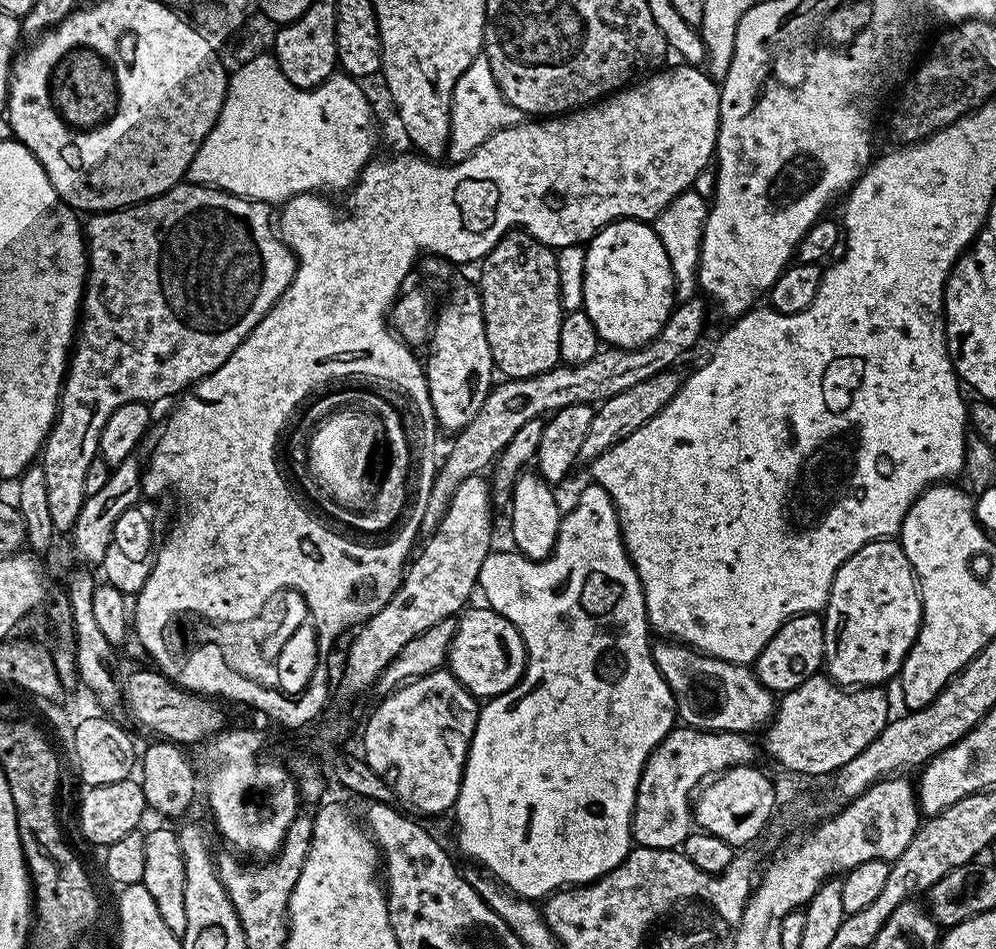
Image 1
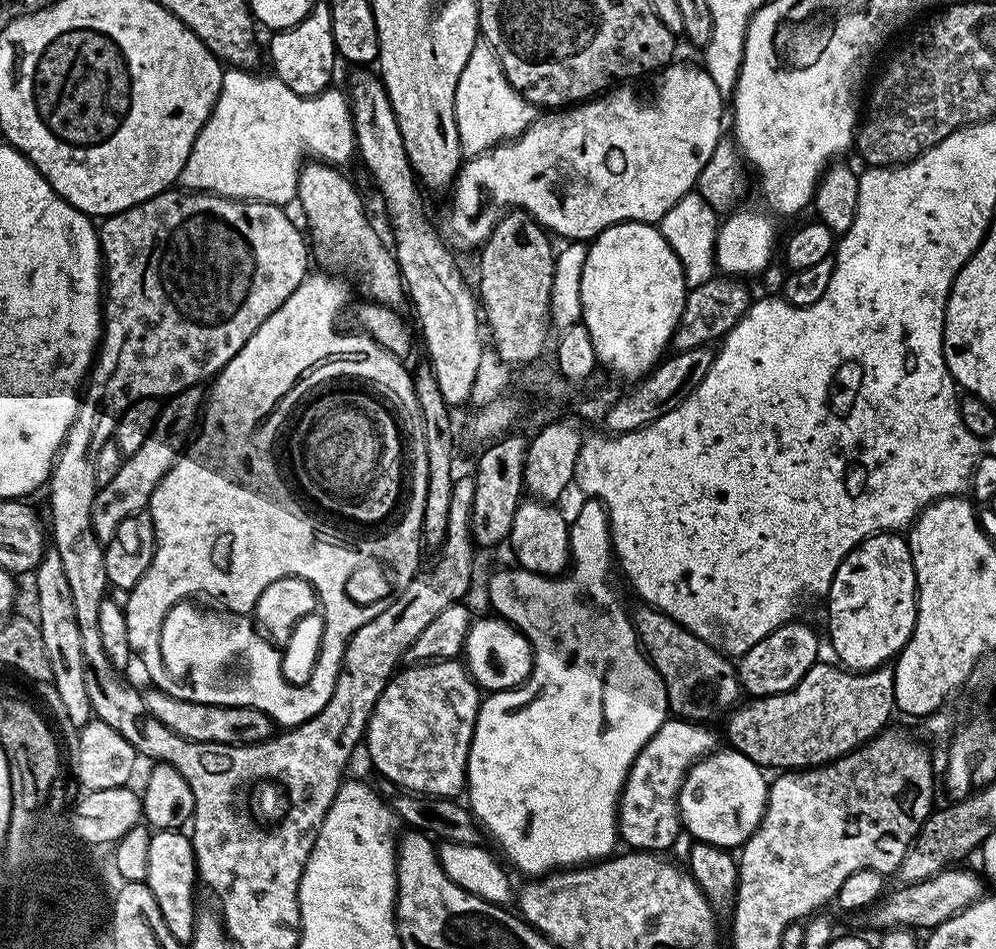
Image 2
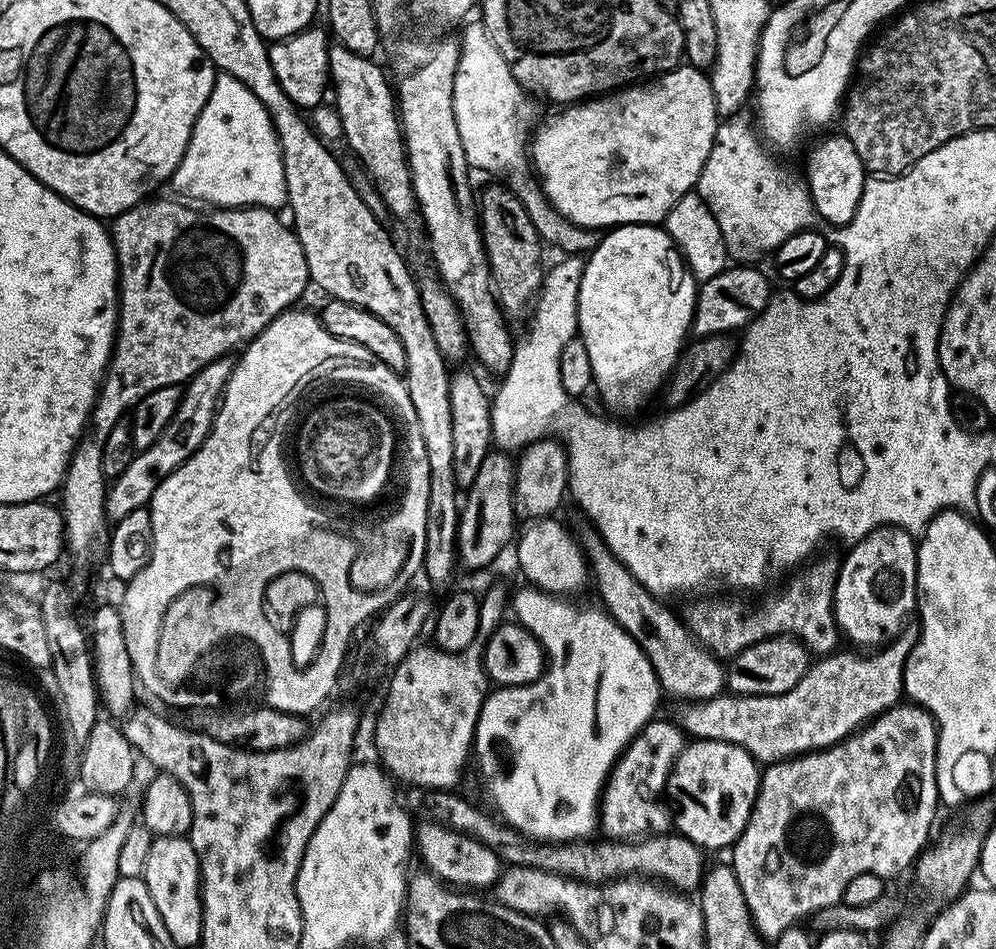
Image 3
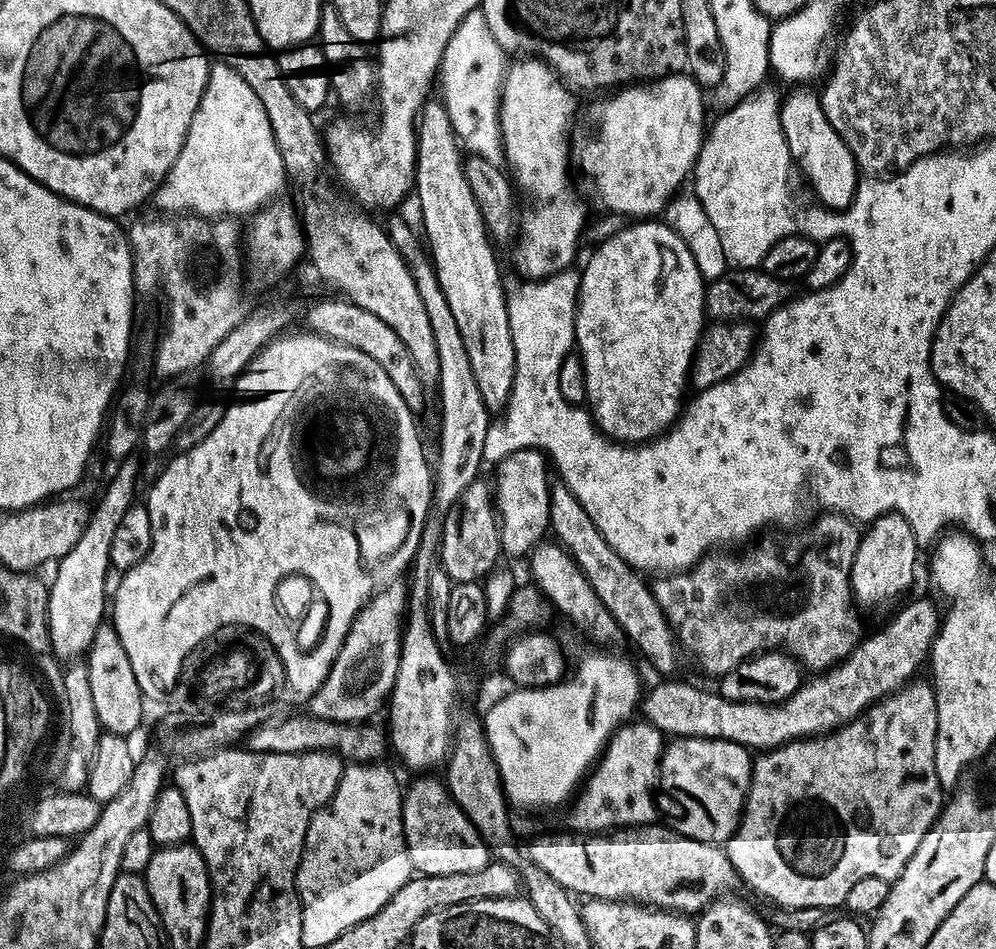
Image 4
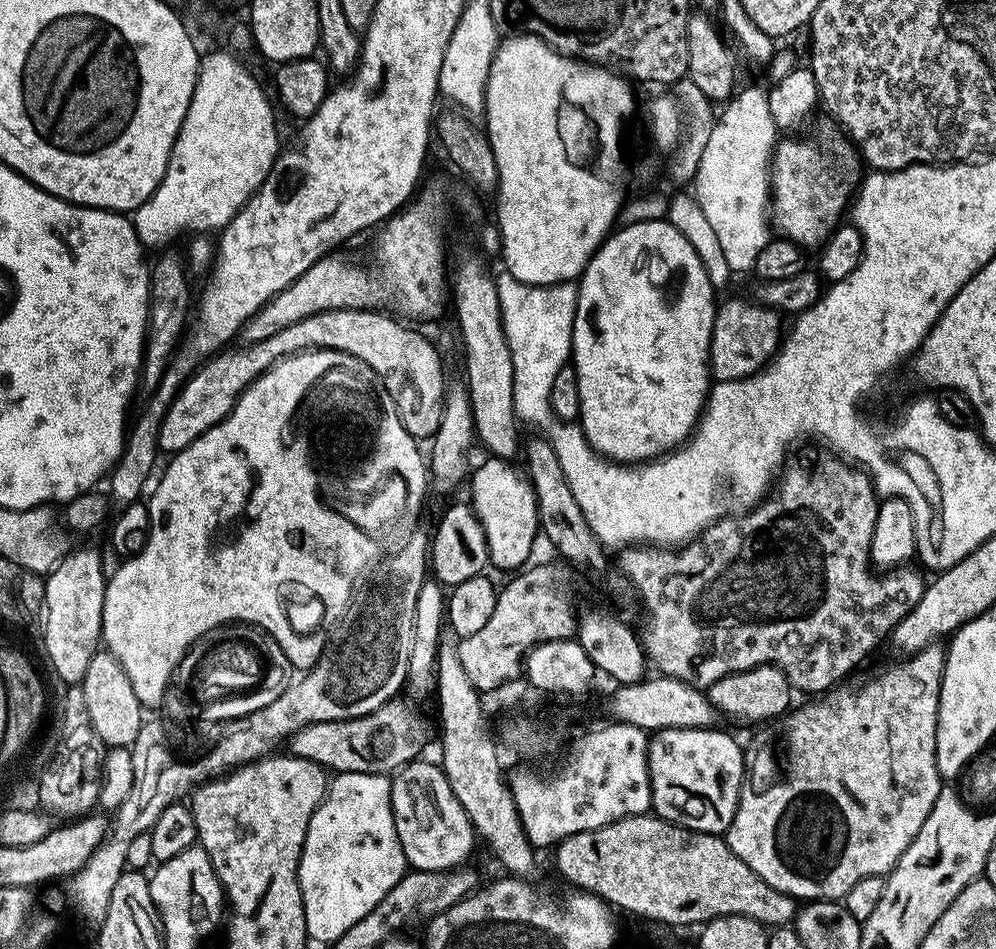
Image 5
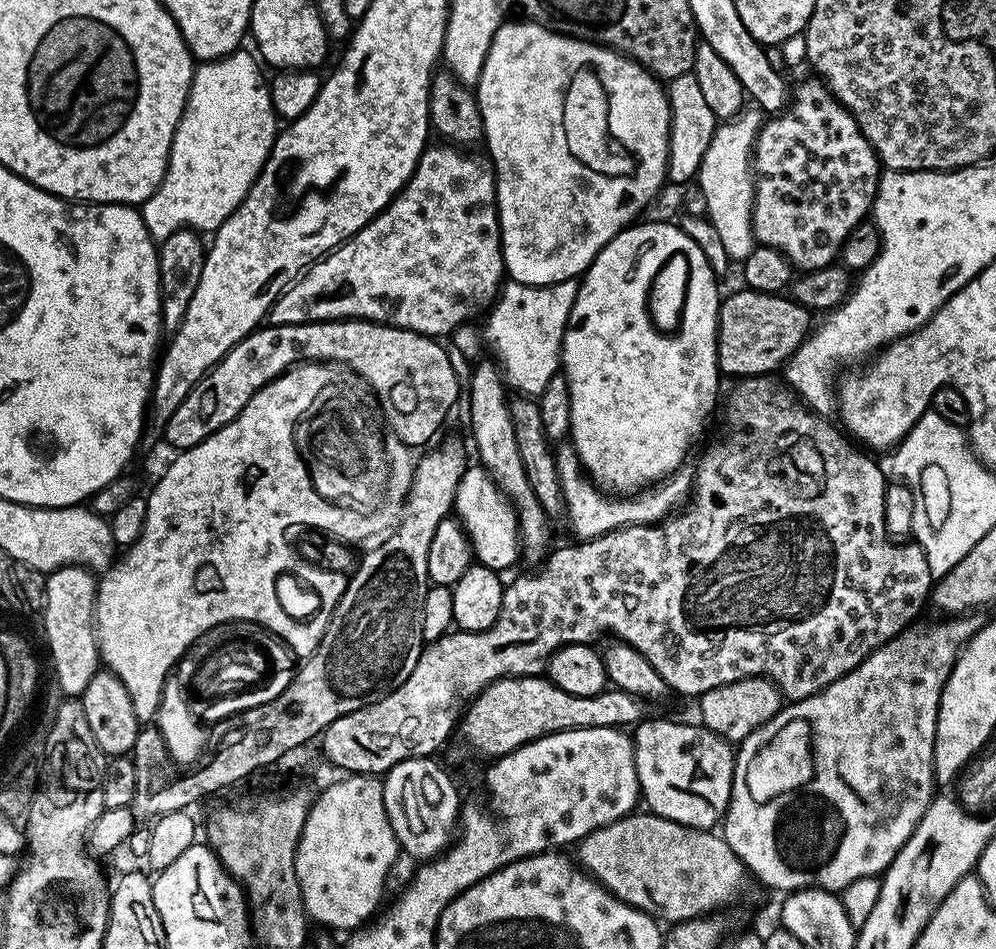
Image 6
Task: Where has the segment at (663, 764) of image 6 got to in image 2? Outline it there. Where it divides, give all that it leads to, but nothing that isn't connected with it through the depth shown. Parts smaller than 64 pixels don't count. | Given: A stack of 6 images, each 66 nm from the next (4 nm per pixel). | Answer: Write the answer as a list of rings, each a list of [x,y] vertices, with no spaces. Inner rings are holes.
[[[731,746],[697,760],[685,774],[678,797],[680,823],[693,836],[691,839],[719,848],[739,849],[764,817],[770,783],[769,777],[764,776],[767,776],[765,769]]]

